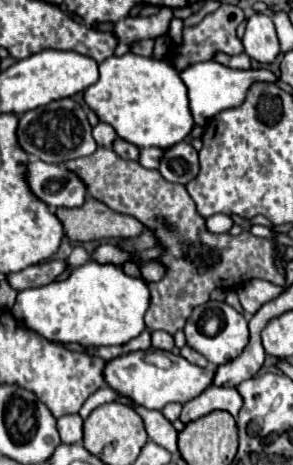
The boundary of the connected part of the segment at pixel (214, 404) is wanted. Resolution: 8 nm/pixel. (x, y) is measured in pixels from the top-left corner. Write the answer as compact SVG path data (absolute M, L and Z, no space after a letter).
M208 386L200 396L192 398L190 402L184 404L180 420L184 424L198 420L214 410L226 410L232 416L238 414L238 410L242 408L242 396L236 388L218 388L218 386Z

